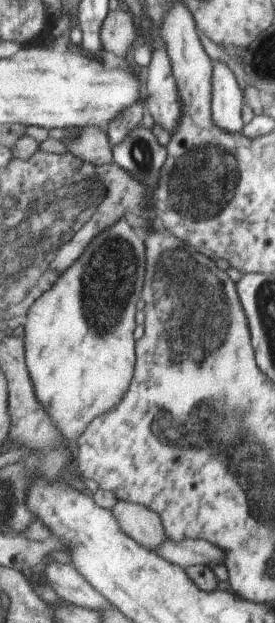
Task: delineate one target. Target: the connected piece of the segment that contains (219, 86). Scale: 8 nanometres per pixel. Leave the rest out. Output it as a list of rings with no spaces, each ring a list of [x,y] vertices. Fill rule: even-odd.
[[[216,60],[212,63],[211,118],[220,130],[229,134],[240,133],[244,126],[241,120],[243,93],[224,62]]]

